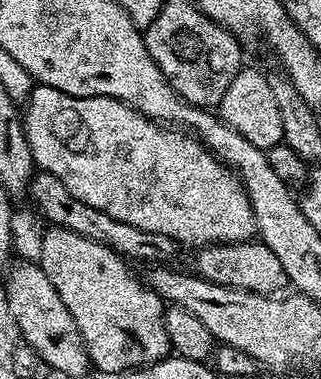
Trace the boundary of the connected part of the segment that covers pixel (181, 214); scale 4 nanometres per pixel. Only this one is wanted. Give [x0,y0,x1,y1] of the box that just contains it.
[21,85,255,248]

